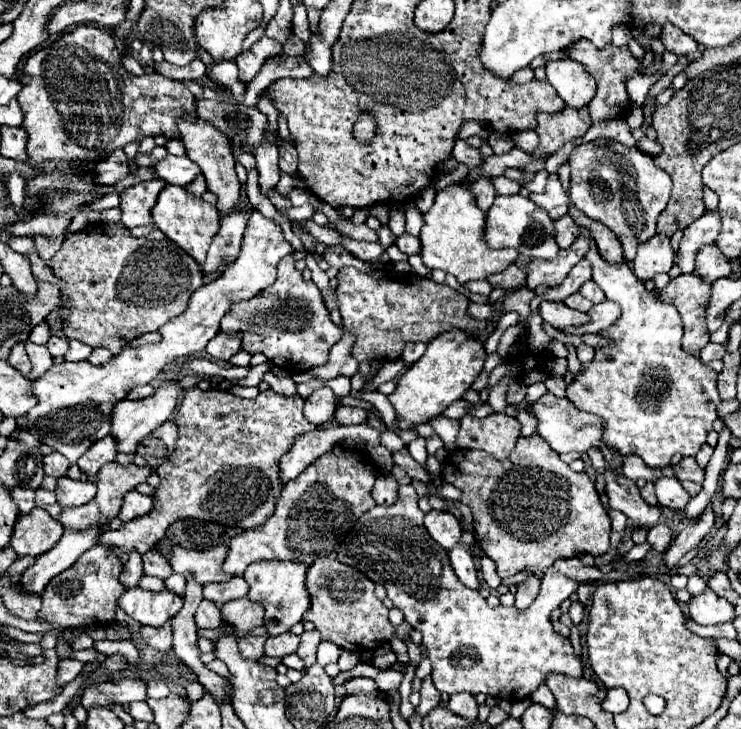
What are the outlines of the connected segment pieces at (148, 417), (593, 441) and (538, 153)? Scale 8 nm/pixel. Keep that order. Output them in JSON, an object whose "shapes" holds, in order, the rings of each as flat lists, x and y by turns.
{"shapes":[[[165,382,161,388,157,388,157,392,145,400,119,400,119,404,113,406,111,412,111,432,115,436,117,442,117,452,125,452,125,454,133,454,139,446,139,442,151,434,157,426,161,426,163,422,167,422,177,406,179,396,183,394,183,388,179,386,179,382]],[[547,392,543,394,535,404,529,406,533,410,533,414,537,416,539,420,539,428,537,428,537,434,541,438,547,440,547,444,555,450,555,452,579,452,579,454,585,454,589,448,599,448,611,468,611,472,615,472,617,476,621,476,621,458,623,454,619,454,619,450,615,448,607,448,607,444,603,444,603,418,601,416,595,416,595,414,589,414,589,412,583,412,583,410,577,410,571,400,567,398,557,398,555,394]],[[587,106,583,108,565,108,559,114,539,114,537,116,537,134,539,134,539,148,531,154,533,162,523,168,525,180,533,180,535,172,543,170,545,154,555,154,563,144,571,142,577,136,583,136,591,126,591,116]]]}

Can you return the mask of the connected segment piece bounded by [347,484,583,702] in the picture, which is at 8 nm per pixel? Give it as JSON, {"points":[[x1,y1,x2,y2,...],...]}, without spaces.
{"points":[[399,486,399,502,393,506,375,506,363,516,361,534,349,538,347,564,363,568,365,576,375,584,383,584,387,598,403,612,405,620,423,634,427,658,433,664,433,684,439,692,457,694,487,694,517,702,529,698,549,672,581,678,583,662,573,654,567,638,553,630,549,620,551,610,559,608,579,582,573,582,555,568,545,568,541,592,527,610,489,608,485,598,467,588,455,576,449,556,423,526,423,512,417,506,417,492,409,486]]}

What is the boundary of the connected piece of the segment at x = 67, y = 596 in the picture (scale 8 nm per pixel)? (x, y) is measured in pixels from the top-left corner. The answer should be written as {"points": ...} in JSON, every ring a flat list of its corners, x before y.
{"points":[[101,544,93,546,81,558,67,568,65,572,57,574,47,588,43,590,43,606,39,610,39,618,47,622,57,622,65,628,69,626,105,626,115,618,117,598,125,592,123,584,119,584,119,574,123,566,113,552,101,548]]}

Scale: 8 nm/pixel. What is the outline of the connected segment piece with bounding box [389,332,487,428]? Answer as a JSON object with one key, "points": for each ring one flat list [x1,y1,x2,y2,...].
{"points":[[443,332,443,336,431,340,425,354,407,368,397,382,397,390,389,396,397,412,399,428,425,424,427,420,439,416,451,402,459,400,483,370,485,358,487,352,483,342,475,336,467,336,465,332]]}

